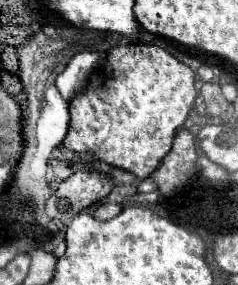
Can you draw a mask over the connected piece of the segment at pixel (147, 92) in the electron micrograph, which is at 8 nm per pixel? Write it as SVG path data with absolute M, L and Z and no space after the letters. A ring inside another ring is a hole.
M122 44L106 52L106 60L90 74L88 84L68 102L70 128L62 142L62 150L94 152L102 162L128 170L138 178L148 178L162 158L170 152L176 132L184 126L188 114L194 110L198 92L194 88L194 72L170 52L156 44Z

